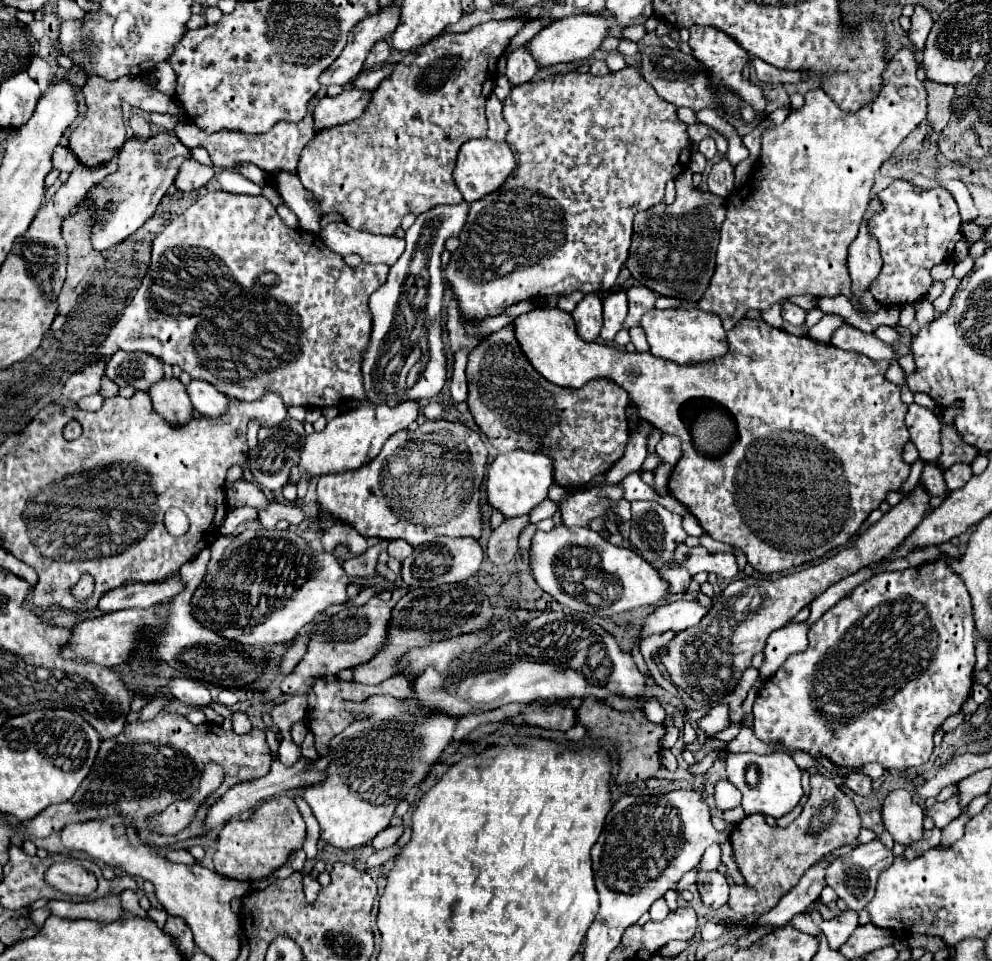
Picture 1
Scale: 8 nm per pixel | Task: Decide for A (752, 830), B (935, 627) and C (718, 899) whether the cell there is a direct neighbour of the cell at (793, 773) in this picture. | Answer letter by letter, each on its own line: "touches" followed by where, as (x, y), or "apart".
A: touches (756, 813)
B: touches (784, 750)
C: apart

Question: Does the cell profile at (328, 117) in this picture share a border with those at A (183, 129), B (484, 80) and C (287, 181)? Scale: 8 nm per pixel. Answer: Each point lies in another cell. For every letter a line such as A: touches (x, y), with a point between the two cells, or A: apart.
A: touches (312, 122)
B: touches (348, 121)
C: apart

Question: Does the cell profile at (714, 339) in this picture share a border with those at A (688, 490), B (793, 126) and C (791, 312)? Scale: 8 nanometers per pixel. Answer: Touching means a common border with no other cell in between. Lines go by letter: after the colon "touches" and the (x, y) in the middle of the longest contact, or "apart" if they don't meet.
A: touches (696, 363)
B: touches (714, 314)
C: apart

